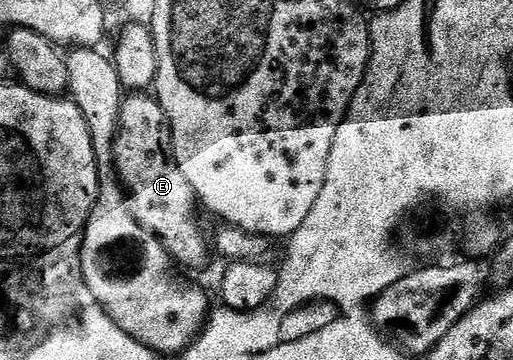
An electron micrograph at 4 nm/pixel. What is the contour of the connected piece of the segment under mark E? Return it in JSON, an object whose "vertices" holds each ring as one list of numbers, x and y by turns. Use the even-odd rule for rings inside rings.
{"vertices":[[126,94,118,123,117,144,113,151,117,155,117,169,121,173,120,182,127,192,127,202,139,223,164,241,165,248,180,266,181,263,185,267,207,266,209,251,211,255,211,235,210,232,205,232,205,227,201,224,201,215,197,212,197,194,191,181,187,181,187,173,183,173,183,165,179,165,179,157,175,157,173,126,156,94]]}

